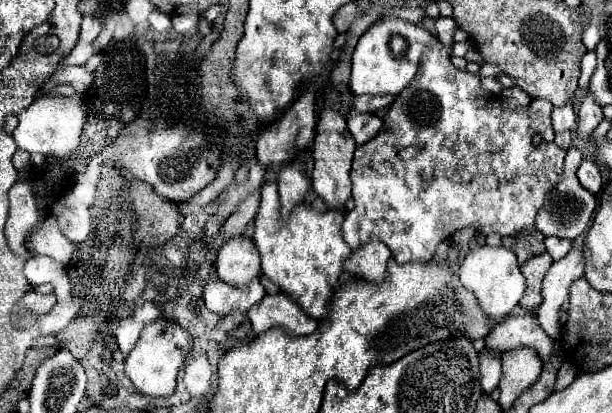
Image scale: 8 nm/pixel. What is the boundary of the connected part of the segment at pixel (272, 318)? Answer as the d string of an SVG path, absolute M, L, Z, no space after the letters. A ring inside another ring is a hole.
M285 292L265 296L247 312L247 316L255 334L263 334L269 328L285 328L293 336L307 336L315 332L319 324L315 318L307 316L299 308L299 304Z

